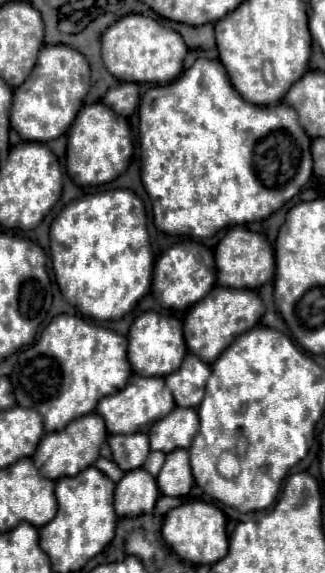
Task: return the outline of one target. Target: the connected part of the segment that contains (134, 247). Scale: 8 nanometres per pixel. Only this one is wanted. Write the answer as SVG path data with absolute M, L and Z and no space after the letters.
M117 188L107 192L85 194L69 202L51 224L51 260L63 298L91 320L119 320L135 308L135 304L150 292L153 254L145 228L147 216L141 198L133 190Z

